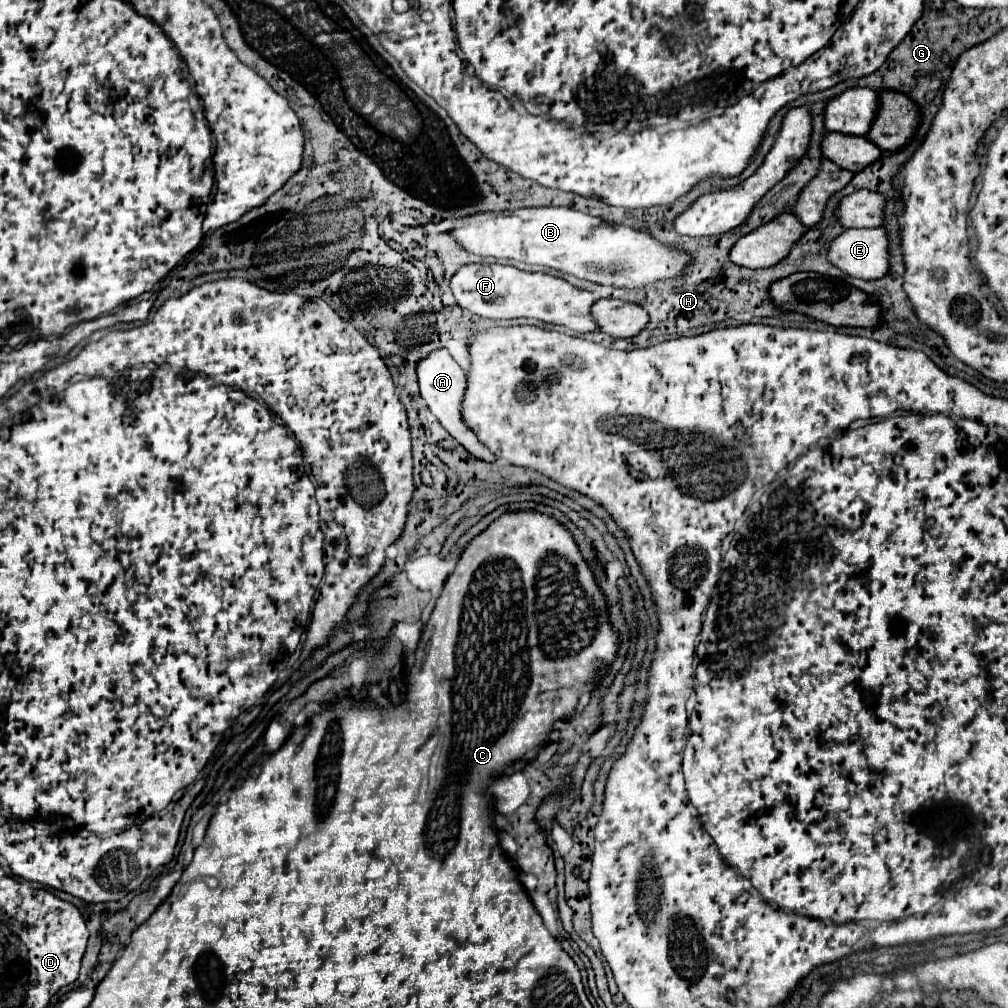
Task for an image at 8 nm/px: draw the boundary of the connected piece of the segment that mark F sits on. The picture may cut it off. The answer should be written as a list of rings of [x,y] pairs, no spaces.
[[[465,265],[451,279],[451,291],[457,303],[487,319],[513,319],[533,317],[551,325],[565,325],[577,333],[597,331],[597,323],[591,317],[591,307],[597,301],[593,293],[581,291],[561,277],[545,273],[527,273],[509,265]]]

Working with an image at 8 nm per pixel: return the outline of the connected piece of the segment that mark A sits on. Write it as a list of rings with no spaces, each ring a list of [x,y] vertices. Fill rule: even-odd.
[[[437,349],[433,353],[429,353],[429,357],[421,359],[417,363],[417,377],[419,377],[419,387],[421,387],[421,397],[425,399],[427,407],[431,409],[431,413],[439,419],[439,423],[477,459],[493,463],[497,461],[497,457],[483,445],[479,443],[477,435],[473,435],[473,431],[469,431],[469,427],[465,427],[463,419],[461,419],[461,401],[465,395],[465,383],[467,383],[467,375],[463,373],[463,369],[459,367],[459,363],[449,355],[447,349]]]

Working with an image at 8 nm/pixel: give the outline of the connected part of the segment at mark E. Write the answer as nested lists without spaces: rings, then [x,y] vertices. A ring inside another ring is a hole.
[[[883,227],[847,229],[831,243],[827,257],[851,277],[881,279],[891,269],[887,231]]]

